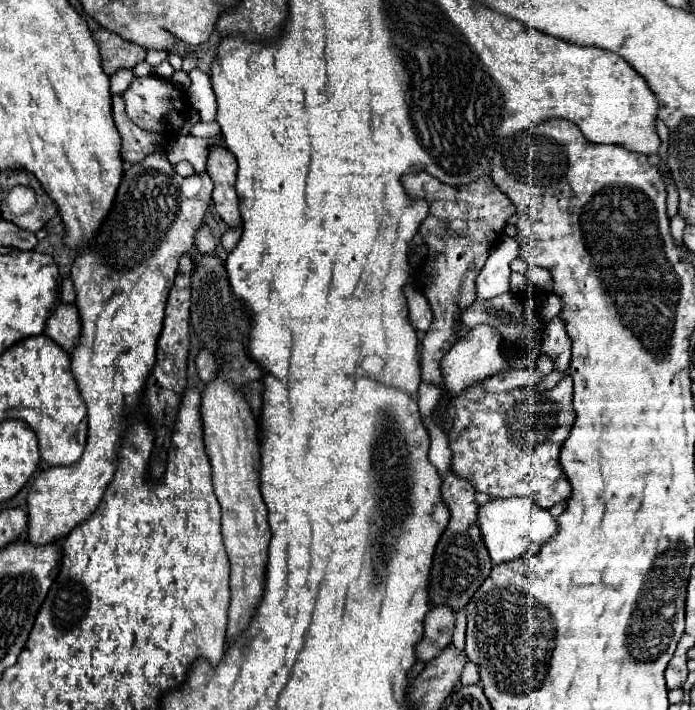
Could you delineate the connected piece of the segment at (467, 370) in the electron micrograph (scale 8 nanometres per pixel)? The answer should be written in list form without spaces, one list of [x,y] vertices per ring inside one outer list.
[[[479,324],[473,330],[469,330],[465,338],[459,338],[457,344],[445,354],[441,362],[441,370],[445,374],[445,386],[449,388],[449,392],[453,392],[453,396],[461,394],[469,384],[477,380],[485,380],[509,368],[509,364],[501,358],[501,340],[503,336],[497,334],[497,330],[491,324]]]

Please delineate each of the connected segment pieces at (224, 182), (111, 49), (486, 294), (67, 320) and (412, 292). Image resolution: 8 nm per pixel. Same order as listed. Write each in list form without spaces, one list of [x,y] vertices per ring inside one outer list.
[[[209,144],[207,172],[211,174],[211,180],[215,184],[215,190],[213,190],[215,210],[229,226],[241,226],[239,198],[235,192],[235,172],[237,172],[235,156],[223,146]]]
[[[105,28],[93,32],[93,38],[99,46],[105,74],[113,74],[119,68],[133,68],[135,64],[143,62],[147,56],[145,48],[141,48],[133,42],[127,42],[121,36],[117,36]]]
[[[505,236],[497,248],[491,250],[483,270],[477,276],[477,298],[491,300],[499,294],[509,290],[509,276],[511,276],[511,260],[521,254],[521,248],[515,238]]]
[[[75,304],[57,306],[53,316],[45,324],[45,334],[51,340],[55,340],[65,352],[71,354],[81,334],[81,316],[77,312],[77,306]]]
[[[411,284],[405,288],[405,296],[407,296],[407,306],[409,306],[409,320],[411,324],[421,330],[427,332],[431,322],[433,322],[433,312],[429,308],[429,302],[425,300],[425,296],[415,290]]]

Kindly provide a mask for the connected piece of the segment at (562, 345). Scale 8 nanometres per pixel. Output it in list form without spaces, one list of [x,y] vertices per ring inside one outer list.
[[[555,316],[553,320],[549,320],[545,324],[541,352],[549,354],[555,360],[557,370],[561,370],[561,372],[567,370],[567,366],[571,362],[571,344],[569,344],[569,336],[565,332],[565,324],[559,316]]]

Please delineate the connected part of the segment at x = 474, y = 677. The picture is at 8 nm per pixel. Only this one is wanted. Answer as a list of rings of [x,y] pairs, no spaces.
[[[469,662],[465,668],[463,668],[463,674],[461,674],[461,684],[477,684],[479,682],[479,672],[477,672],[477,666],[473,662]]]

